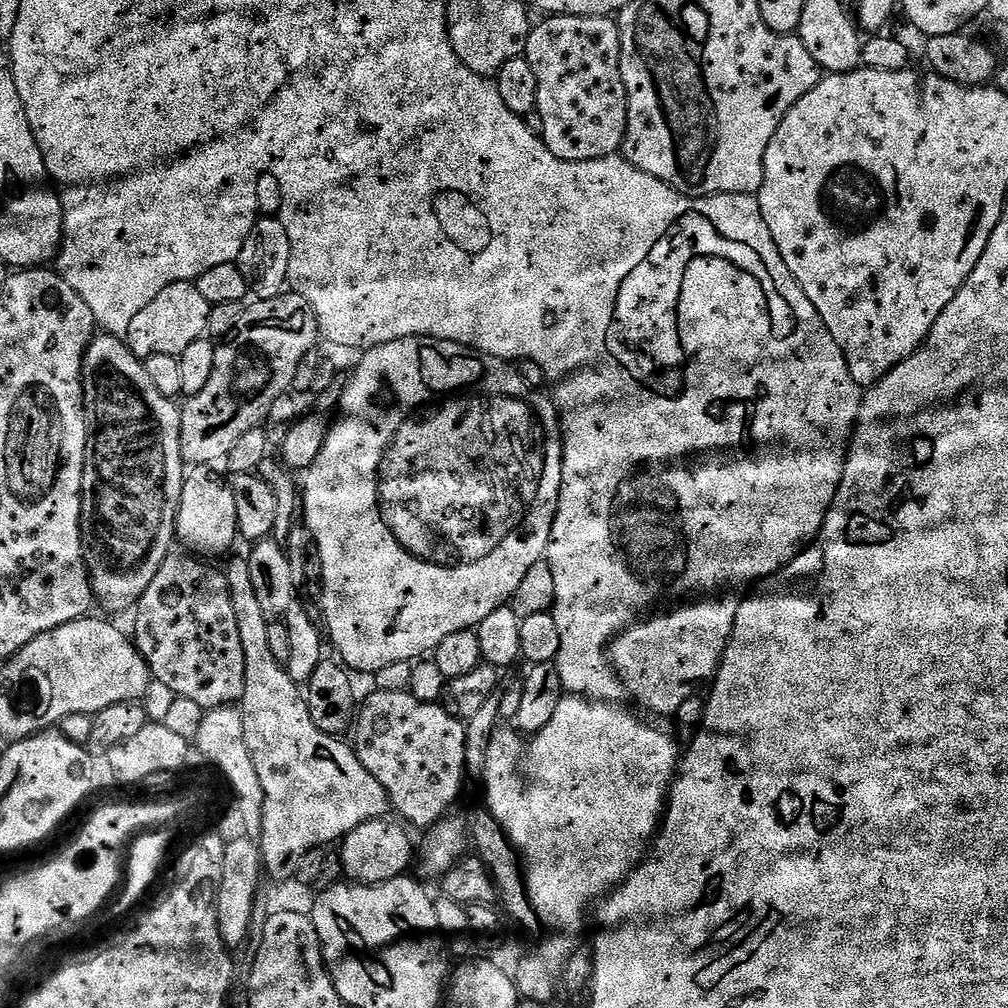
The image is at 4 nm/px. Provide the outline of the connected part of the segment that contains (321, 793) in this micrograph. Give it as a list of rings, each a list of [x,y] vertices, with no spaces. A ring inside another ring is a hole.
[[[247,559],[227,561],[226,575],[230,586],[230,603],[234,605],[234,619],[238,622],[238,634],[242,637],[242,658],[246,658],[246,690],[238,705],[245,731],[246,748],[253,759],[254,769],[265,795],[262,810],[261,834],[258,839],[260,853],[264,859],[267,879],[272,882],[290,880],[295,877],[300,860],[315,848],[324,848],[343,841],[362,822],[387,817],[390,812],[388,795],[382,790],[378,778],[362,766],[356,757],[355,747],[343,744],[344,740],[324,734],[314,724],[308,709],[308,701],[301,685],[290,678],[285,665],[274,658],[270,650],[270,618],[258,602],[258,590],[254,590],[250,579]]]

